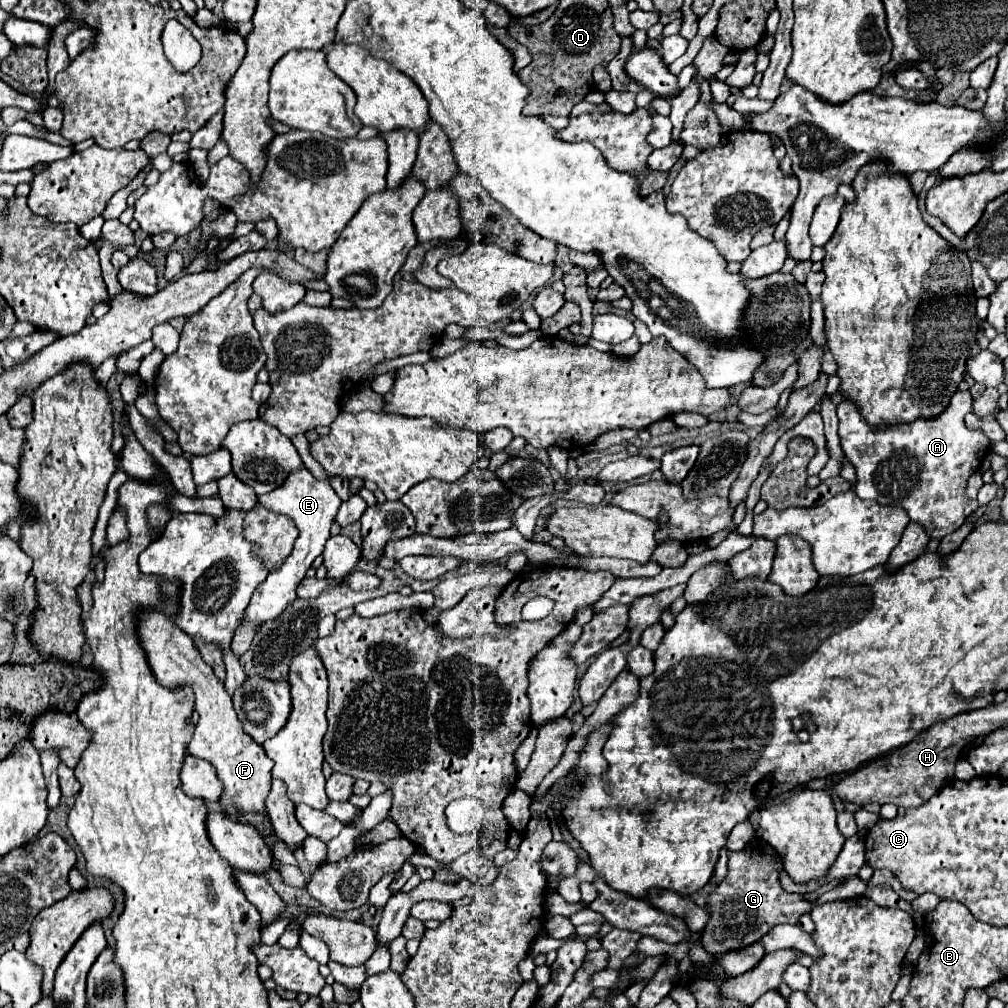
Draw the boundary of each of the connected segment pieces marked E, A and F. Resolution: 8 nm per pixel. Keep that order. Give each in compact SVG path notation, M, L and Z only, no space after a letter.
M300 469L296 473L290 473L282 487L258 497L258 503L274 513L282 513L282 515L290 517L296 523L298 539L294 541L292 553L286 557L286 561L282 561L282 565L278 569L268 573L268 577L254 591L250 605L244 609L240 625L250 623L252 627L260 627L262 623L266 623L270 619L280 617L286 611L286 607L290 607L292 601L296 601L296 597L298 597L296 589L298 589L300 581L304 579L306 571L312 567L312 561L324 551L324 543L330 537L330 527L332 527L332 521L334 521L342 501L338 497L338 493L330 487L330 483L314 479L308 469Z
M958 391L948 409L936 419L920 419L874 431L862 419L854 403L842 401L838 405L838 435L844 455L856 469L858 485L854 493L860 499L872 499L880 505L894 505L896 485L896 505L906 509L912 521L920 521L928 537L942 539L944 535L954 533L964 519L978 509L978 501L970 501L964 487L968 477L980 469L990 445L984 431L970 431L964 423L964 417L972 411L972 403L968 391Z
M144 611L138 621L138 635L148 655L150 667L154 669L156 679L164 687L178 687L188 683L194 689L194 711L198 711L200 719L194 729L192 741L188 743L186 749L188 753L194 753L196 757L202 757L214 765L218 779L224 783L220 797L220 805L224 807L224 813L228 817L234 817L234 821L242 821L242 823L248 823L244 819L244 815L248 813L266 817L266 797L270 793L270 781L272 781L270 771L274 763L266 755L264 747L244 733L242 723L234 713L232 699L224 689L224 683L214 675L210 665L202 661L202 655L196 649L194 641L162 613Z

